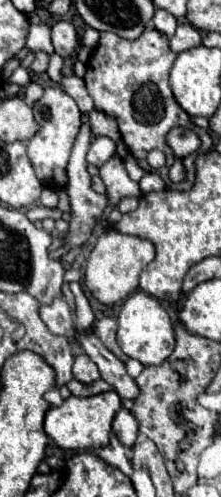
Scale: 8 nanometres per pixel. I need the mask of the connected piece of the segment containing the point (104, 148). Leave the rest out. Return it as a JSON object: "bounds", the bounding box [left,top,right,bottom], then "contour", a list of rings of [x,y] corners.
{"bounds":[87,137,115,167],"contour":[[[93,137],[87,161],[101,167],[111,155],[115,155],[115,141],[111,137]]]}

